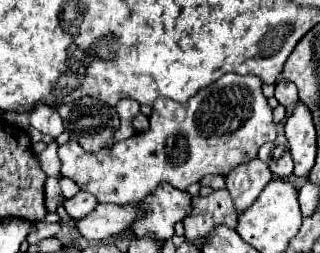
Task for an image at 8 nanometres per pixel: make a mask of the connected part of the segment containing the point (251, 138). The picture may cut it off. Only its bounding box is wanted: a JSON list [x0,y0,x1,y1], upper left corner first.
[59,73,277,205]

